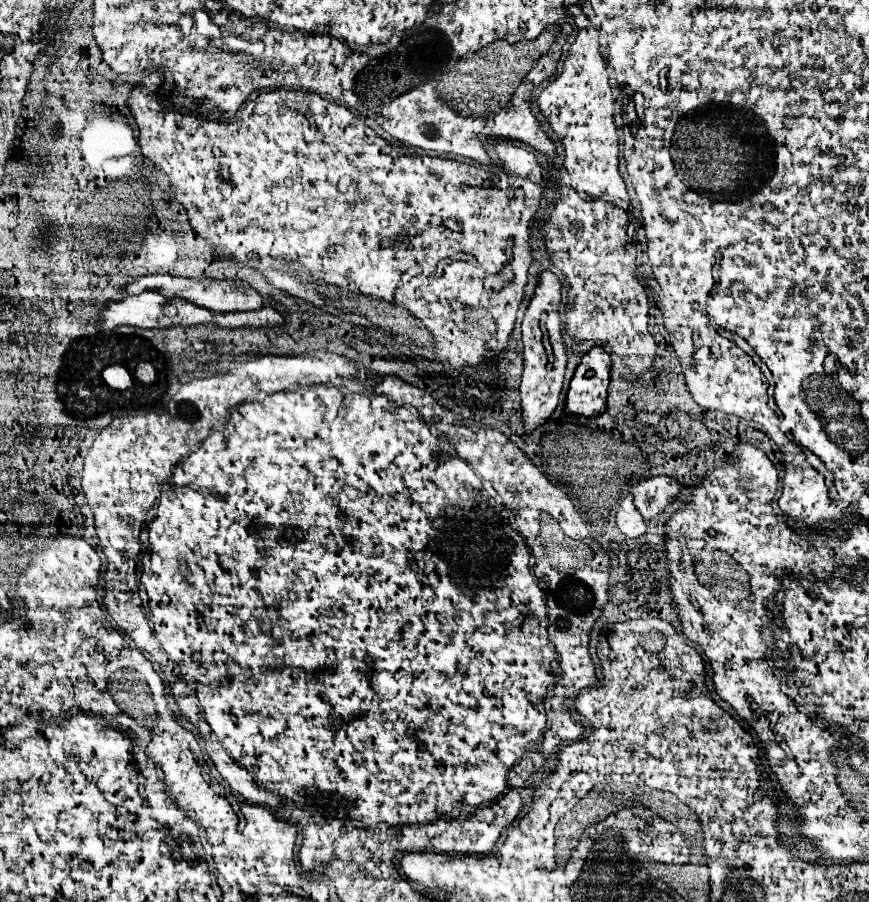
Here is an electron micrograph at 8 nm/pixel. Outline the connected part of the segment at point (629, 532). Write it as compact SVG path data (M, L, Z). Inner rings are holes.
M632 504L626 508L626 512L616 514L616 524L620 528L620 532L628 538L638 538L646 532L646 520L640 516L640 512L632 512Z

